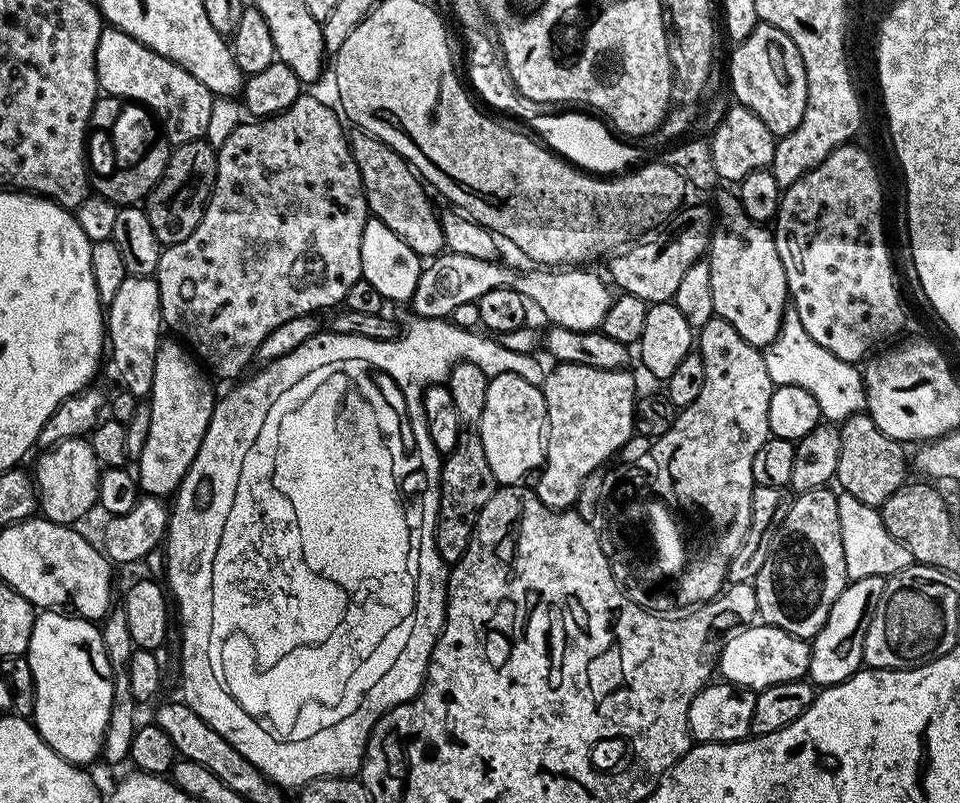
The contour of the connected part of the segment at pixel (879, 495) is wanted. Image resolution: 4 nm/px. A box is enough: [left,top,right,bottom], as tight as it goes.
[835,411,910,506]

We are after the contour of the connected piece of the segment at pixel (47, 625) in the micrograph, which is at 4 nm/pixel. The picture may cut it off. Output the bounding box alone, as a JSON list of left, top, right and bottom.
[26,610,114,766]

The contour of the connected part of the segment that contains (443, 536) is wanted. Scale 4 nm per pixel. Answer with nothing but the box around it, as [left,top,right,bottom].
[436,430,498,565]

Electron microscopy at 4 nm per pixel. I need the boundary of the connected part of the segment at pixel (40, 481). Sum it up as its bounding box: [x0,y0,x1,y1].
[34,438,102,525]

